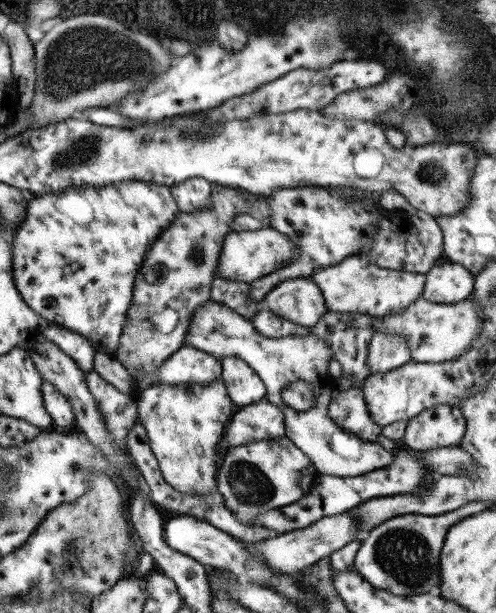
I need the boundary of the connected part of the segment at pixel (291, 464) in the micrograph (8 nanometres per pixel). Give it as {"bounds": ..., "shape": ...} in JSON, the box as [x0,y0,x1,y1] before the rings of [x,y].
{"bounds":[216,435,319,527],"shape":[[[286,435],[231,447],[216,473],[216,489],[235,518],[251,527],[261,524],[261,514],[291,505],[305,496],[319,475],[315,465]]]}

